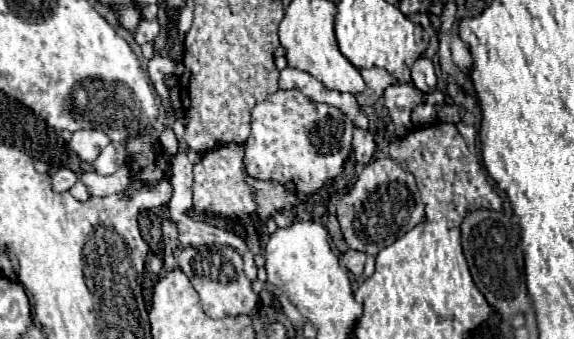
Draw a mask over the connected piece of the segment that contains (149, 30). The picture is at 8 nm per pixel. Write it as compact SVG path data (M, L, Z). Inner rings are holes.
M141 20L133 32L133 38L137 44L145 44L145 42L153 42L153 38L157 36L159 32L159 24L157 20L153 22L147 22L147 20Z

